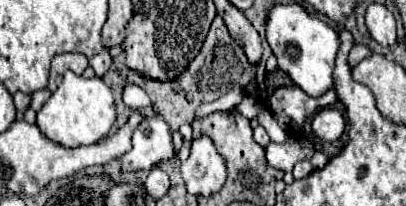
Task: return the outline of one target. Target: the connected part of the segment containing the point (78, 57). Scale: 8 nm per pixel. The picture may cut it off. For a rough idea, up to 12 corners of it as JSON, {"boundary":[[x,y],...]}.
{"boundary":[[77,52],[53,58],[49,90],[53,92],[65,74],[83,74],[89,58]]}

